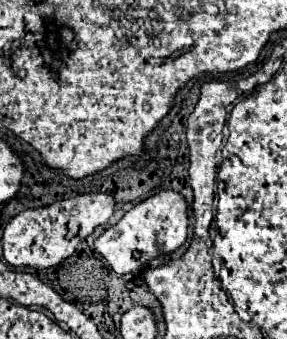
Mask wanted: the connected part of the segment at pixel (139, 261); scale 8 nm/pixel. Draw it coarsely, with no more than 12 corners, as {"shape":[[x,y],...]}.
{"shape":[[172,189],[136,203],[96,251],[118,275],[176,251],[188,203]]}

